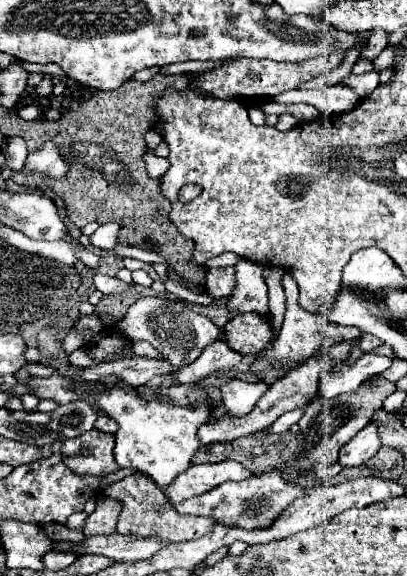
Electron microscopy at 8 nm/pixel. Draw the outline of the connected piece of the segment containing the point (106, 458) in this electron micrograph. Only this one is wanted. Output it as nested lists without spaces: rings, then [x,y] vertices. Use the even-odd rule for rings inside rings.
[[[99,430],[85,432],[83,436],[77,436],[75,440],[63,440],[53,444],[53,452],[61,452],[63,464],[71,468],[75,474],[89,474],[89,476],[109,476],[111,472],[117,472],[119,466],[113,458],[113,434],[103,434]],[[87,446],[91,450],[89,456],[79,456],[79,450]]]

